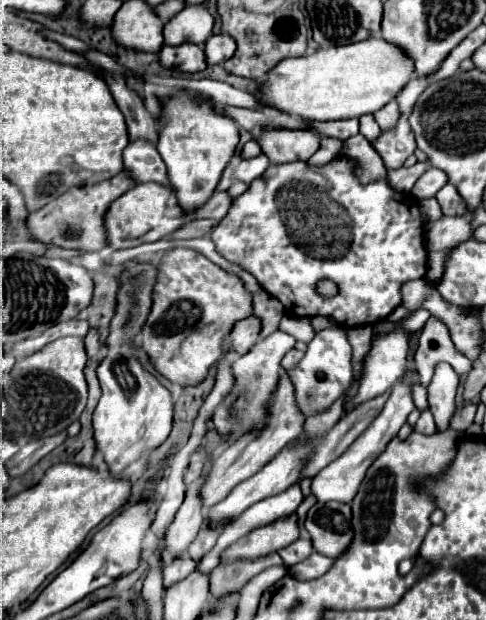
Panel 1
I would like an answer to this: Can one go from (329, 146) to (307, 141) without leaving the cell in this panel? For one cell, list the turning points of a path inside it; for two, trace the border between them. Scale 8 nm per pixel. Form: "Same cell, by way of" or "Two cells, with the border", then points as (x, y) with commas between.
Two cells, with the border (307, 162), (316, 153), (316, 151), (318, 151), (321, 138)

